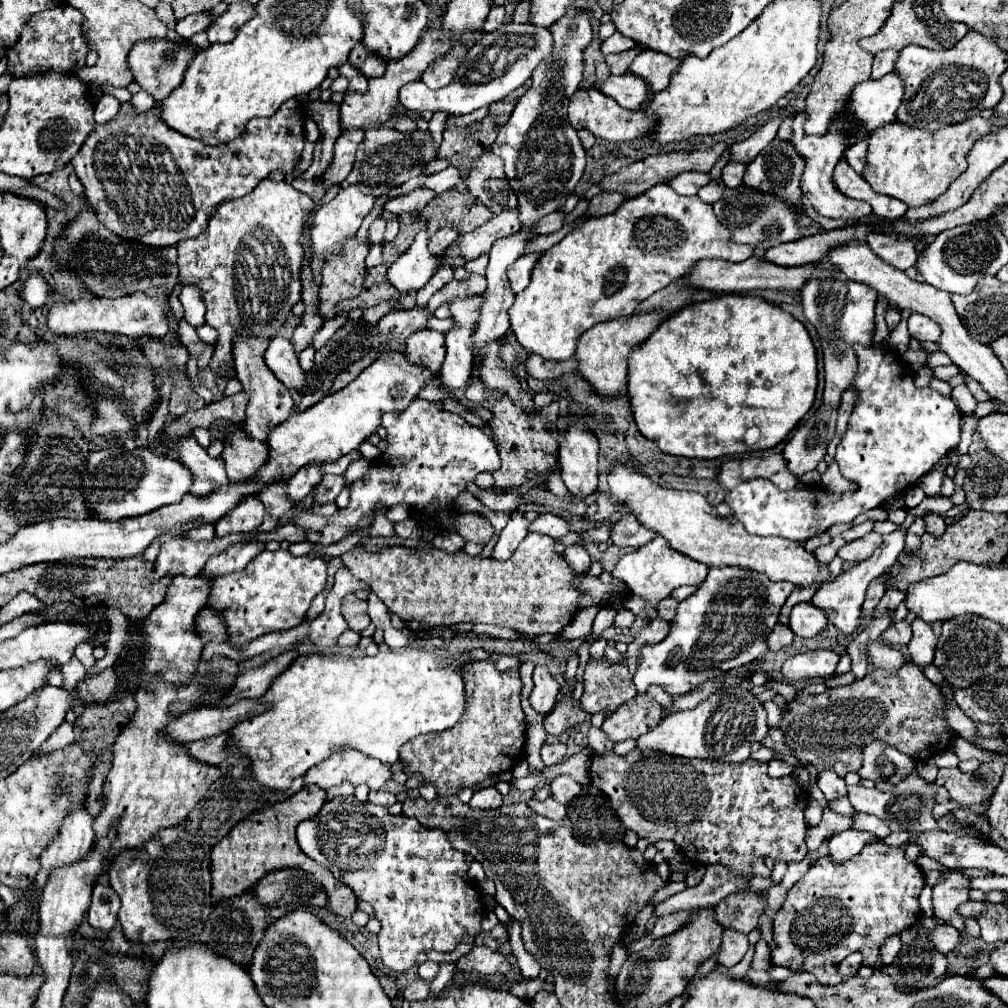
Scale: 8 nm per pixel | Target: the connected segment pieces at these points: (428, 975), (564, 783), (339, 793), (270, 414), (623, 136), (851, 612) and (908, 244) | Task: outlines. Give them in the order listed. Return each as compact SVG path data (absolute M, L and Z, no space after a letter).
M425 962L419 966L419 976L425 980L425 982L431 982L435 976L437 976L437 970L439 970L439 964L435 962Z
M557 776L557 778L553 778L553 782L549 784L549 790L551 790L553 800L557 800L561 804L567 804L575 796L581 794L581 786L573 778L569 778L569 776Z
M345 782L343 786L337 786L337 788L331 788L327 790L327 800L335 800L335 798L347 798L353 794L353 786L349 782Z
M237 336L235 338L235 346L233 346L235 372L243 384L243 392L247 392L247 396L249 396L247 418L241 428L247 432L247 436L261 440L261 442L267 440L269 432L277 424L281 424L283 420L289 418L291 408L293 408L293 400L291 400L289 390L275 376L271 376L271 370L267 368L267 364L263 364L265 350L267 350L267 340L263 340L263 338L251 338L251 336Z
M595 88L587 90L577 90L573 98L569 100L569 122L575 130L589 130L597 138L609 140L609 142L625 142L625 140L635 140L641 136L647 136L649 130L653 128L653 120L647 118L641 110L625 110L615 100L607 98Z
M895 530L891 534L883 536L883 544L875 550L875 554L859 564L855 564L853 568L849 568L847 572L841 572L835 580L831 580L831 584L823 584L823 588L817 590L817 594L811 598L813 604L817 604L817 608L821 608L823 612L827 612L829 622L843 632L847 638L853 636L859 628L859 616L861 616L861 604L865 600L865 590L869 586L871 580L875 580L877 576L881 576L889 566L895 564L899 552L905 548L905 530Z
M871 232L871 236L867 236L865 240L871 250L883 258L887 264L895 266L897 270L907 270L915 264L917 260L917 252L915 252L915 244L919 242L917 238L911 238L911 240L895 240L887 234L881 234L881 232Z

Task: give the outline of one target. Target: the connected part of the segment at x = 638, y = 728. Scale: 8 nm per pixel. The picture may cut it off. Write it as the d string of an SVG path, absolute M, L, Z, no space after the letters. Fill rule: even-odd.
M637 694L633 700L619 706L601 726L611 742L627 738L637 740L641 734L653 730L661 722L661 706L647 694Z

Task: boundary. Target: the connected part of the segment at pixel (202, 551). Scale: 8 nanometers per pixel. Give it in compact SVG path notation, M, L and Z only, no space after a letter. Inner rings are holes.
M266 514L264 520L253 532L233 533L225 538L213 538L211 542L193 542L183 536L177 538L167 538L161 544L159 556L155 560L155 574L151 574L151 580L159 580L163 576L197 576L203 568L203 564L215 554L223 552L227 544L248 540L259 532L274 530L280 522L280 518Z

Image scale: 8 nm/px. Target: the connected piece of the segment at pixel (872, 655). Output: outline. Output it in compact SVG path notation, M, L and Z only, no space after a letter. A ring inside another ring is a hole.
M875 640L869 644L869 664L873 664L875 668L885 668L889 672L897 672L905 664L905 658L899 650Z

